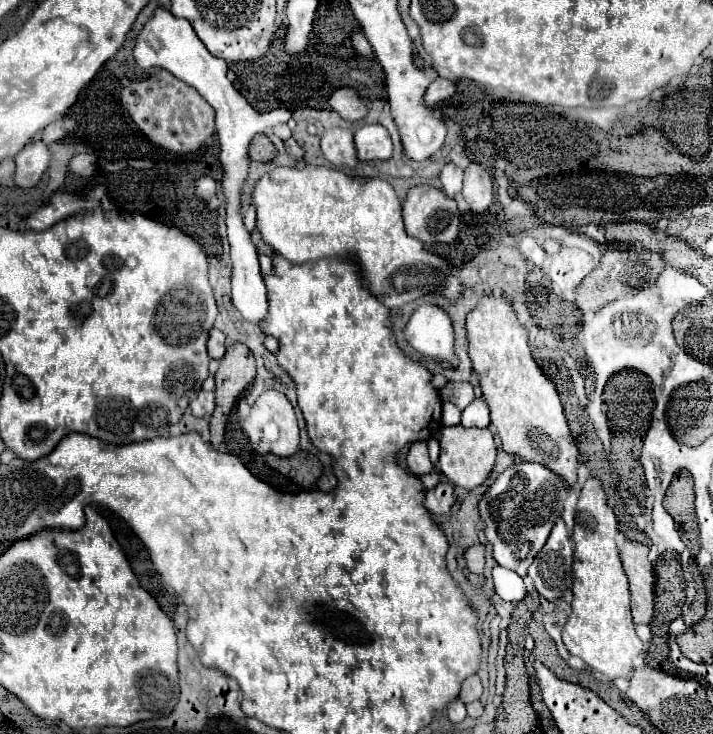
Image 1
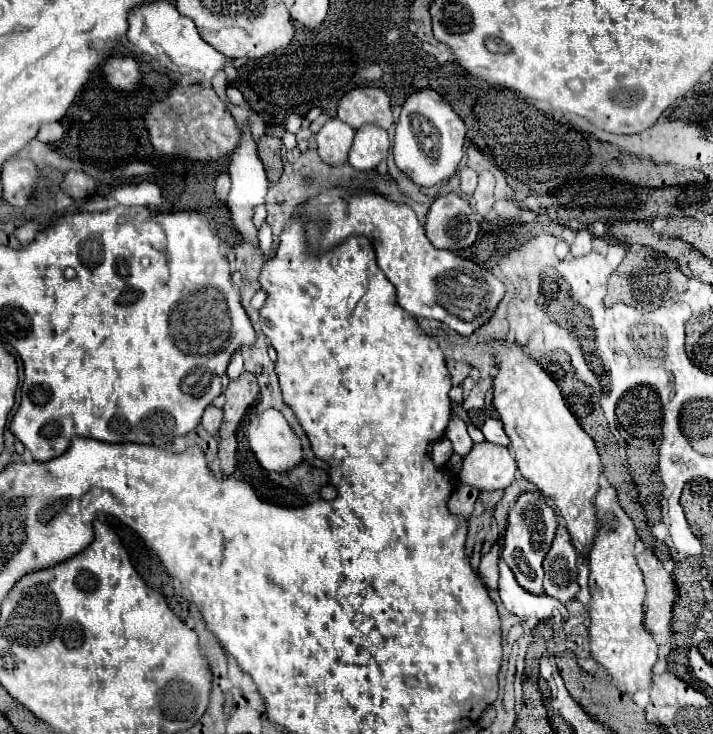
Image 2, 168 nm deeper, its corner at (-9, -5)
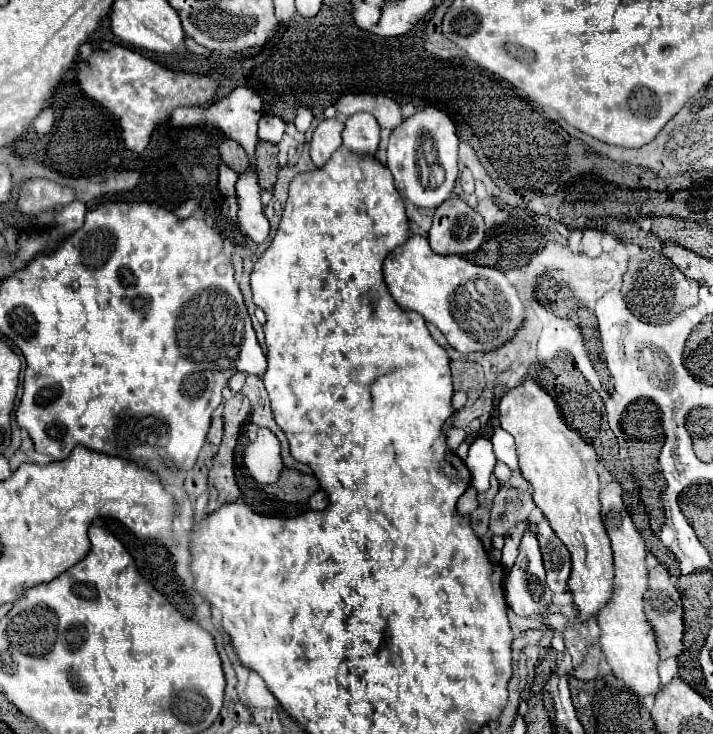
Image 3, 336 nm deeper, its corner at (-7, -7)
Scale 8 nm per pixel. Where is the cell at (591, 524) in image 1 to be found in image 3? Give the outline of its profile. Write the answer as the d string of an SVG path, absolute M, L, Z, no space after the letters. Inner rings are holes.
M610 482L602 488L600 502L602 502L602 520L612 540L614 566L616 566L614 596L608 602L608 608L604 608L598 614L598 626L602 630L600 648L606 654L606 660L618 678L622 678L640 696L650 696L660 690L660 678L658 678L660 656L658 656L656 636L646 620L644 602L642 602L644 592L648 590L648 568L646 568L648 548L640 538L640 532L636 530L622 502L622 486L618 482Z

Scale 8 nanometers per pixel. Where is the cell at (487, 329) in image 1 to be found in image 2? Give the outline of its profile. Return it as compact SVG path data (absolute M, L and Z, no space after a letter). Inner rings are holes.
M494 338L492 348L498 360L492 402L510 438L508 450L516 458L520 474L552 500L570 530L576 550L582 552L584 546L592 546L596 534L594 494L598 492L598 474L602 466L594 440L580 428L568 410L560 386L524 352L524 346L518 342L498 342L498 338Z

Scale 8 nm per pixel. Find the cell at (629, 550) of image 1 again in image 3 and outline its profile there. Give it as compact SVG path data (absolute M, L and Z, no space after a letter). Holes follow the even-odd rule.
M656 566L648 574L648 592L644 596L648 622L654 626L660 658L678 658L684 650L684 622L682 622L682 600L680 592L670 580L664 566Z

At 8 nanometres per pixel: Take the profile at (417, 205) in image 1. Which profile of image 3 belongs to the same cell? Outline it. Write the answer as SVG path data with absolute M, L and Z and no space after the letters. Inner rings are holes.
M450 196L434 212L428 234L436 254L472 254L484 242L484 220L462 198Z

